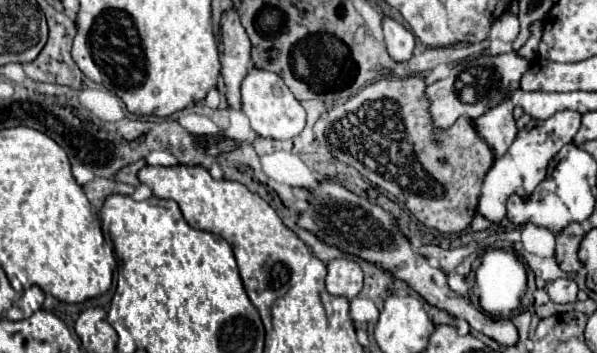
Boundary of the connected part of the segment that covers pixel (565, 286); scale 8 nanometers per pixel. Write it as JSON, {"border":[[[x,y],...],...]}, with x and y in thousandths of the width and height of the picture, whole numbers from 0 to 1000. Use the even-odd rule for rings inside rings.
{"border":[[[928,790],[915,807],[915,824],[928,858],[961,858],[968,807],[961,790]]]}

